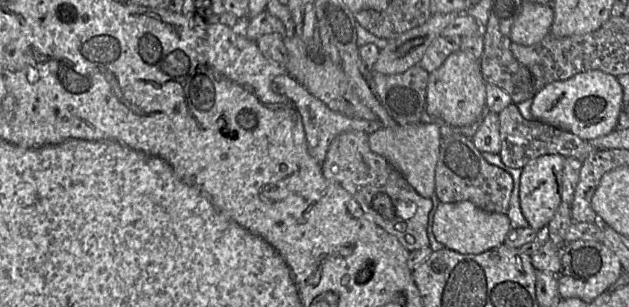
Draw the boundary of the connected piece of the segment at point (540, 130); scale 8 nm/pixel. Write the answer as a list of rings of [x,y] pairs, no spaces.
[[[511,104],[498,113],[500,123],[501,149],[499,157],[510,168],[522,169],[532,160],[550,154],[558,154],[564,157],[573,157],[580,161],[596,153],[599,148],[592,146],[588,140],[581,139],[566,130],[541,123],[536,120],[525,119],[516,104]]]

